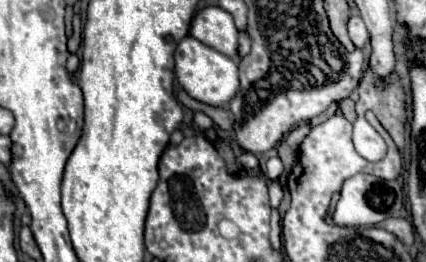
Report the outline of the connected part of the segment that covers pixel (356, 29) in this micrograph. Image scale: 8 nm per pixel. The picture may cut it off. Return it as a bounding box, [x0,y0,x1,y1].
[349,16,369,48]

